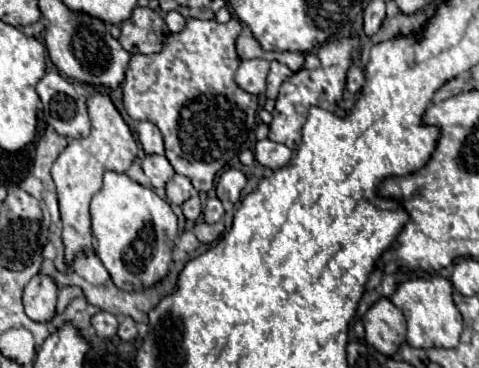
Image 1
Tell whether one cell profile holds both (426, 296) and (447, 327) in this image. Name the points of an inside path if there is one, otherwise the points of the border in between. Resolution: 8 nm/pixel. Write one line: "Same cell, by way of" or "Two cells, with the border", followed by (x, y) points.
Same cell, by way of (448, 327)

